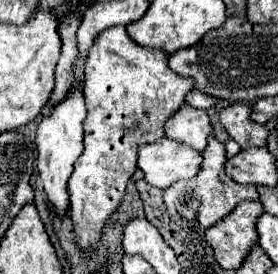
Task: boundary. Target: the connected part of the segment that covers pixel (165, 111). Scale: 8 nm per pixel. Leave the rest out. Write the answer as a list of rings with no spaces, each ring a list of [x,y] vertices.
[[[124,25],[106,29],[90,49],[84,83],[88,107],[84,151],[74,163],[74,173],[68,181],[74,233],[80,247],[96,247],[106,219],[120,205],[126,183],[138,169],[136,149],[164,137],[164,123],[186,105],[186,95],[194,91],[192,79],[170,71],[168,57],[160,47],[140,47],[128,37]]]

